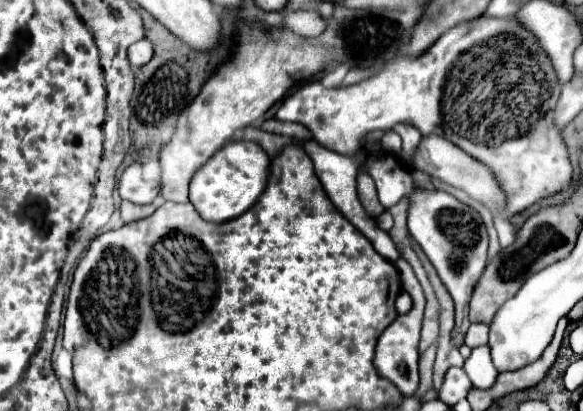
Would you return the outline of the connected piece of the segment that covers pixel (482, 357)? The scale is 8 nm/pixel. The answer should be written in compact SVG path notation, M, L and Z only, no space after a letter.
M482 345L472 349L472 355L464 363L464 371L468 373L476 389L490 389L498 377L498 371L494 369L490 359L490 347Z

